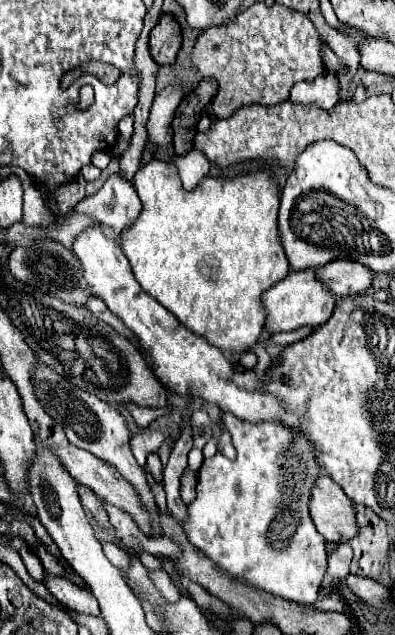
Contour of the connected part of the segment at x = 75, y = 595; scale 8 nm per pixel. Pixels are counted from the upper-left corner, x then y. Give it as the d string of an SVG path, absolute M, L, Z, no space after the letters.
M45 575L43 583L61 605L65 605L77 613L83 613L83 615L99 615L99 605L87 587L81 589L81 587L73 585L71 581L67 581L63 577L53 577L53 575Z

